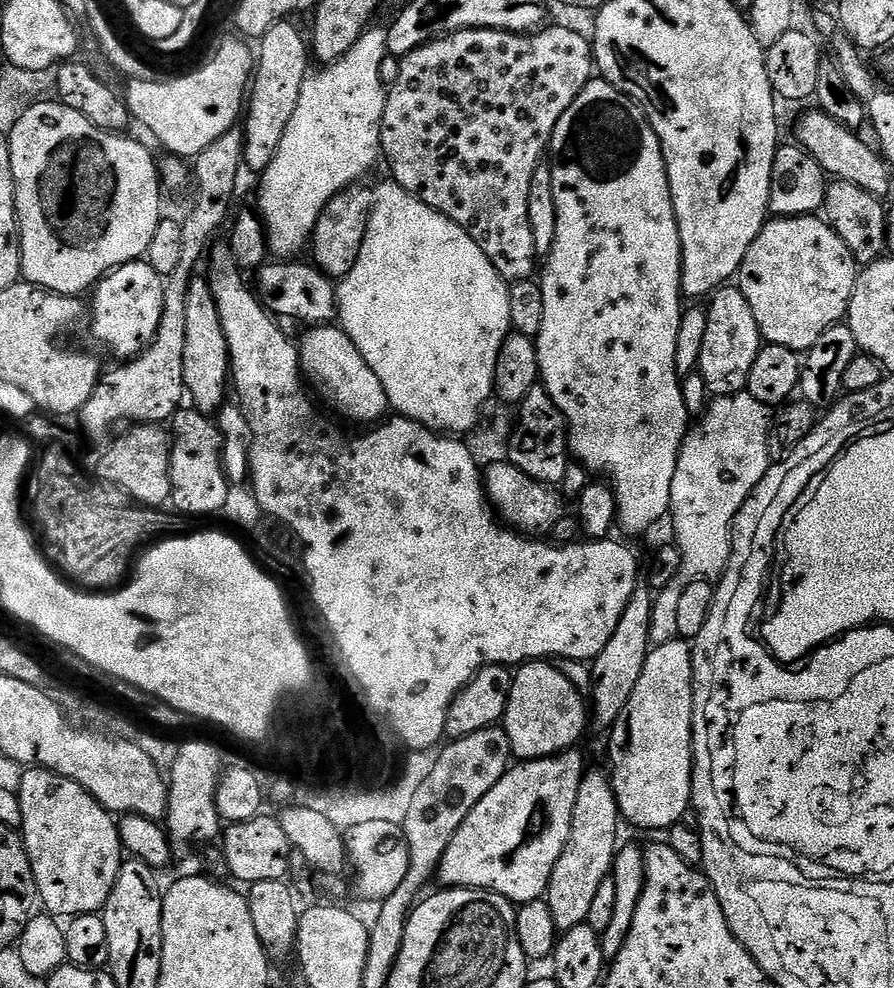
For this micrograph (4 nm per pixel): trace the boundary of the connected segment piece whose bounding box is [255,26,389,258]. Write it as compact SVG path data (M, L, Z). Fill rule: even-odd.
M369 27L341 60L321 67L321 72L313 71L304 81L302 94L298 94L298 106L286 126L286 134L282 134L282 142L278 142L278 154L274 154L270 166L266 166L259 177L260 189L256 192L255 207L264 225L267 251L273 257L299 257L299 252L309 247L312 231L326 205L338 193L363 181L360 179L375 166L376 159L381 159L380 127L384 121L386 84L380 81L380 71L389 55L387 27L376 27Z

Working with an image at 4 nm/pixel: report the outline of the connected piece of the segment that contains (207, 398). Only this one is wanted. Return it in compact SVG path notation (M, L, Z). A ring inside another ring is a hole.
M192 279L186 290L186 355L182 357L184 391L197 412L216 414L226 403L224 391L230 388L228 343L218 318L212 285L207 279L200 279Z

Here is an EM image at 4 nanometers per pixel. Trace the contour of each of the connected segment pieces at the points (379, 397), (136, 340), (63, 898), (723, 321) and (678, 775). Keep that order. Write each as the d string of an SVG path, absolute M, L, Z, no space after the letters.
M312 326L301 340L298 340L300 371L309 385L316 387L315 395L325 400L332 408L337 408L348 420L356 424L372 426L385 419L390 405L378 374L366 366L366 358L358 354L358 346L350 342L343 328L339 326Z
M147 259L131 260L109 272L96 285L92 296L92 336L116 358L139 356L156 336L162 318L165 277L159 276Z
M35 766L29 767L25 772L28 773L21 778L20 788L18 787L22 810L19 831L23 835L26 854L34 870L36 894L42 908L44 904L43 911L56 918L99 913L106 906L120 873L120 866L126 859L126 853L120 846L120 830L113 813L103 808L89 792L78 786L78 782L70 778Z
M725 286L716 289L710 303L712 305L707 305L706 308L706 342L702 342L698 373L705 380L707 391L713 397L732 396L747 389L754 358L758 358L762 347L762 337L754 318L754 310L750 310L750 302L746 302L739 287Z
M677 638L655 645L634 692L607 733L616 808L636 828L667 830L689 815L692 802L692 644Z

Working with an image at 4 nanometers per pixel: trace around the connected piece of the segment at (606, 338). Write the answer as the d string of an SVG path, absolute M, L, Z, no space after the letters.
M594 78L584 87L582 94L578 94L578 98L574 98L574 102L570 106L570 110L566 110L566 114L562 114L562 118L558 122L558 126L552 135L550 145L550 167L552 170L552 181L554 182L554 206L558 206L558 230L554 238L554 246L552 251L546 257L548 265L544 268L544 277L540 280L540 300L544 303L544 309L541 310L540 316L540 333L534 336L537 362L539 364L539 383L550 394L550 398L554 398L554 406L558 406L558 410L564 416L564 423L568 433L568 447L571 455L589 473L609 472L612 475L610 479L610 487L616 496L616 519L615 523L623 529L625 533L644 532L647 528L652 528L660 519L667 517L670 512L672 503L672 479L674 478L674 470L678 466L678 454L680 447L684 445L684 437L690 431L690 415L683 401L683 390L681 388L682 377L676 373L676 351L678 350L678 326L680 325L680 317L682 315L682 307L680 308L680 300L682 301L682 293L680 290L680 231L678 230L678 222L674 214L674 206L672 205L672 195L670 194L670 186L668 185L668 175L664 169L664 155L662 154L662 146L658 142L658 138L654 134L654 130L649 126L647 118L641 112L640 107L633 102L628 96L623 96L619 90L612 84L608 83L603 78Z

